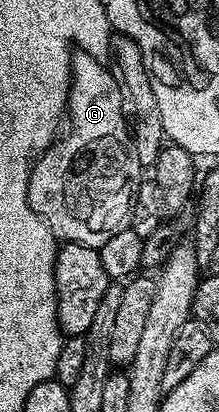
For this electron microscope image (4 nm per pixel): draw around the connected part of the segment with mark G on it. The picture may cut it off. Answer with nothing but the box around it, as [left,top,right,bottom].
[29,54,143,249]

